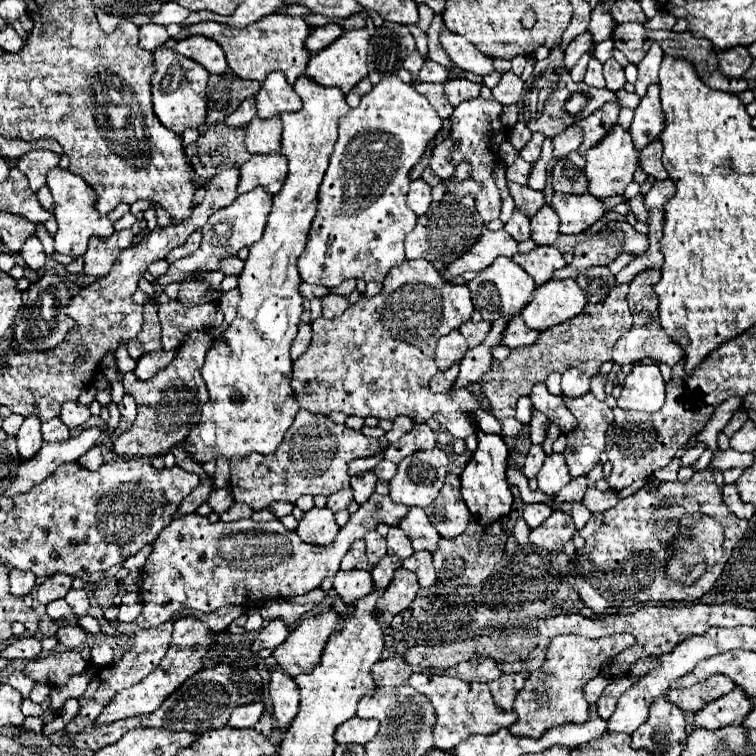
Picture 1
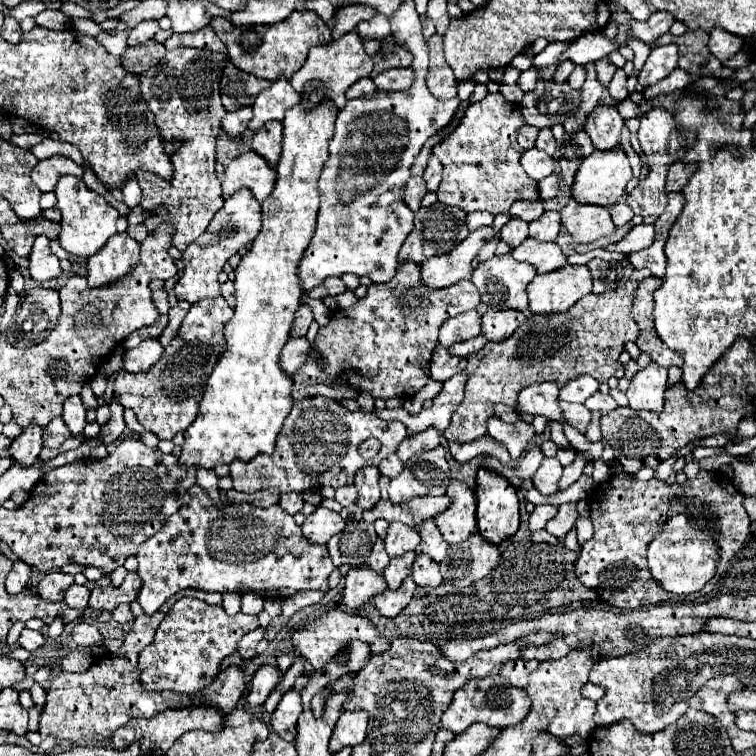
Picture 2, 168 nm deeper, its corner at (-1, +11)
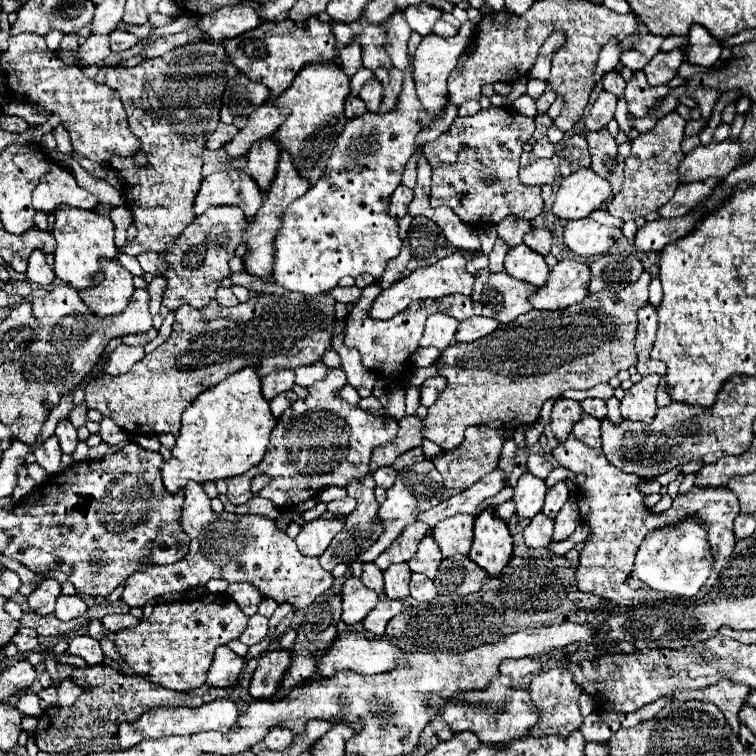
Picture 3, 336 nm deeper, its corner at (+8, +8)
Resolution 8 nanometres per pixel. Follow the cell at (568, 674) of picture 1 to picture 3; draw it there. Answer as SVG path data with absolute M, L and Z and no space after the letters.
M553 668L553 670L537 674L531 682L529 694L531 694L533 704L539 708L539 724L529 732L529 736L549 736L549 734L567 736L575 728L581 726L583 716L581 716L579 704L577 704L581 688L573 682L573 676L567 668Z

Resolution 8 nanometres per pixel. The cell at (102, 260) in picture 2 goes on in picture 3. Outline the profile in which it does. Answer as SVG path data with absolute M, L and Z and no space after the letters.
M103 260L103 272L105 280L99 286L87 292L79 292L87 308L101 318L121 314L135 292L133 274L125 270L117 260Z

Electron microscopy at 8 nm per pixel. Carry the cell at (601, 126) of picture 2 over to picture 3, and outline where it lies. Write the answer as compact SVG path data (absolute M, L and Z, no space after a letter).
M603 130L603 132L593 132L591 136L585 136L589 142L589 152L593 158L591 168L603 176L605 180L611 182L611 190L617 194L619 192L619 152L615 138Z

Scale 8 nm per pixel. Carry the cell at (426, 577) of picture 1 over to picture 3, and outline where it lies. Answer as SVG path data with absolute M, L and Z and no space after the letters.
M411 574L411 598L419 600L419 602L431 602L437 596L437 588L431 580L427 580L427 576L423 574Z

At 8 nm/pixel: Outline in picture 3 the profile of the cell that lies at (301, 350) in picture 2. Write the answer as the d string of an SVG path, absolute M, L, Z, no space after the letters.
M287 370L287 372L273 372L271 376L265 376L261 378L261 392L265 396L265 400L273 400L277 394L289 390L295 382L295 374L293 370Z

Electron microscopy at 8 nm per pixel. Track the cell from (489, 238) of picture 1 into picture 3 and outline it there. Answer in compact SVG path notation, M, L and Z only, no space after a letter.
M455 252L443 260L439 260L439 264L427 266L427 268L417 268L415 272L411 272L411 276L395 282L391 288L383 290L375 302L369 308L369 316L375 320L389 320L395 314L399 314L403 308L407 308L411 302L415 300L425 300L425 298L443 298L449 294L465 294L471 296L473 294L473 276L465 270L467 258L461 252Z

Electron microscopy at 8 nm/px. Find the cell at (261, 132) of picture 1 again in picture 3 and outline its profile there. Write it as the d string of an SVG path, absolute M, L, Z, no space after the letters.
M267 138L267 140L261 140L259 144L253 144L247 158L249 158L249 164L247 164L249 176L259 184L259 190L267 192L277 174L279 148L275 148L275 142Z

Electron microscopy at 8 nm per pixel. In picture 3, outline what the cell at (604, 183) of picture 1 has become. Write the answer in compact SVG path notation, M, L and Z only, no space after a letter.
M585 168L561 180L551 212L563 220L587 218L593 210L603 208L611 196L611 184Z

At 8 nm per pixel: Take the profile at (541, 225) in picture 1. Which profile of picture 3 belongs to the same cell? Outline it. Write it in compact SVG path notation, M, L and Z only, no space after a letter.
M531 228L525 234L525 244L533 252L539 252L541 256L547 256L549 248L551 248L551 232L547 228Z

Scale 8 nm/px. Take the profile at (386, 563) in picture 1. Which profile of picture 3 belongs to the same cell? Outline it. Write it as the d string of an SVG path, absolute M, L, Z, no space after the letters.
M405 562L403 564L391 564L391 568L387 568L383 572L383 576L385 576L385 596L387 598L405 600L409 596L411 570Z

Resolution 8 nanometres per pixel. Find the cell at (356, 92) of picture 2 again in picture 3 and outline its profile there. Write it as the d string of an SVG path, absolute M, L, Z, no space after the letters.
M349 96L347 98L347 102L345 102L345 116L347 116L347 120L353 120L357 116L363 116L365 112L367 112L367 108L365 108L363 100L359 100L355 96Z

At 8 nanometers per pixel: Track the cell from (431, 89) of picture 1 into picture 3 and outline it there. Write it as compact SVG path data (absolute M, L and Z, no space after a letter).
M465 22L461 26L459 34L453 36L453 38L443 38L443 36L437 36L437 34L421 38L421 42L417 46L417 52L415 52L415 60L413 60L415 92L417 92L417 98L421 100L421 106L427 114L431 114L431 116L439 114L441 108L449 102L447 100L447 78L455 70L457 60L463 54L463 48L467 48L469 40L475 36L475 30L477 30L477 26L473 22Z

